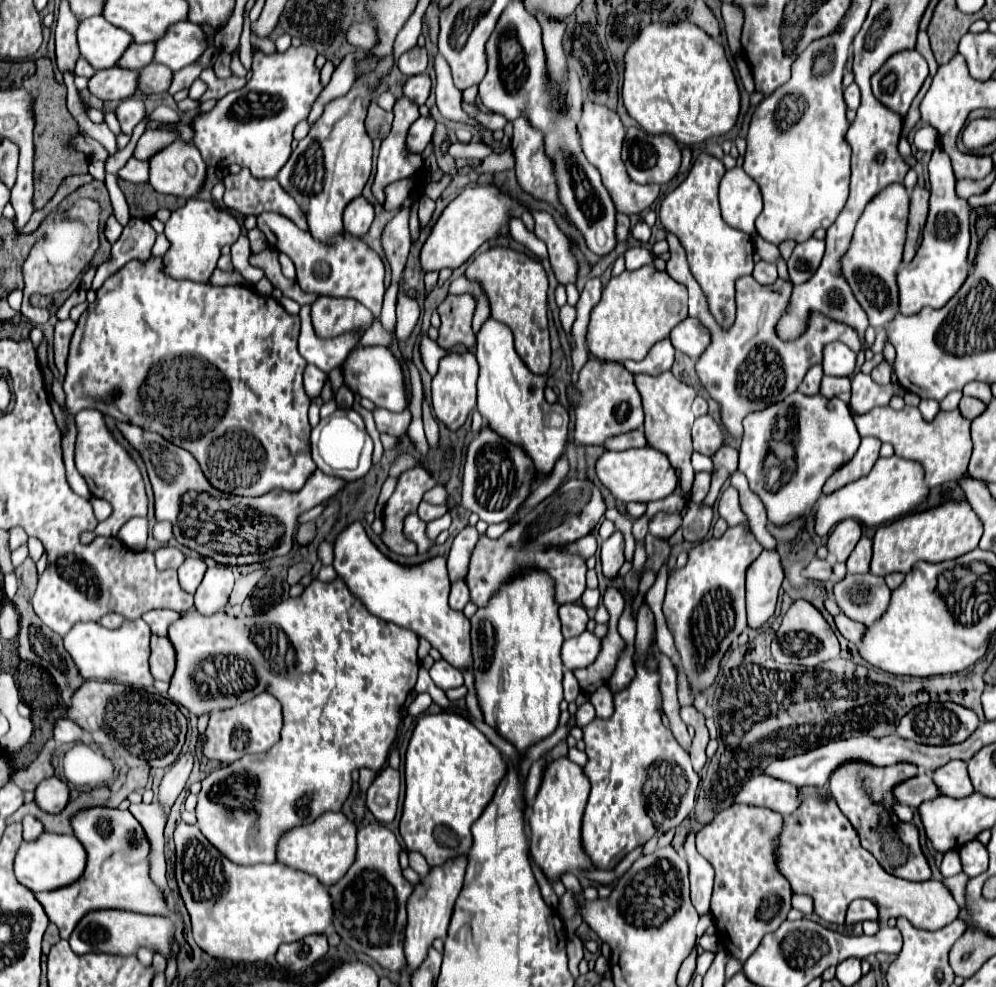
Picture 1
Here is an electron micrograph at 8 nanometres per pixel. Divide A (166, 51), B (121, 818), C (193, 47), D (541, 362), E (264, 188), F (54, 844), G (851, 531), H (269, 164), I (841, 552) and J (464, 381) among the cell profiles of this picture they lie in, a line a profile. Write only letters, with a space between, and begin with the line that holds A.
A C
B
D
E
F
G I
H
J

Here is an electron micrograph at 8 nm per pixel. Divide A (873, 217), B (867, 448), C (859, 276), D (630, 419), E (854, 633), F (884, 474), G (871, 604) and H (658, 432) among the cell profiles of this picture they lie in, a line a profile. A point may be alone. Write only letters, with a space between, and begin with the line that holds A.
A C
B
D
E
F
G
H

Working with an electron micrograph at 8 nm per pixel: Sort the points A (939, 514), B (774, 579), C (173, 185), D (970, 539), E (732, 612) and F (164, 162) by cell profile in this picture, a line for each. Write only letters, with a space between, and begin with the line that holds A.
A D
B
C F
E

